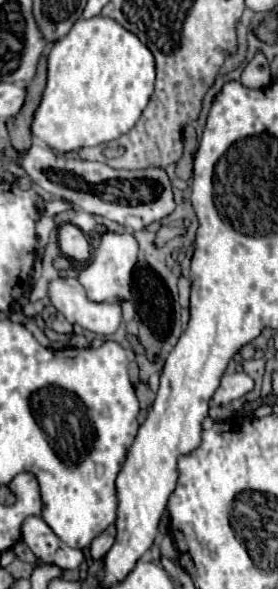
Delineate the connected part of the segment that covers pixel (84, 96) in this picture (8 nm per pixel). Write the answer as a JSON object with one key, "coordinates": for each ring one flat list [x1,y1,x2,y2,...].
{"coordinates":[[81,18,47,56,47,86,33,114,31,134,57,152,111,142,139,120,155,86,155,60,147,46,111,18]]}

